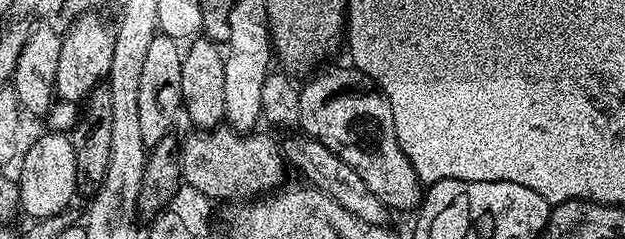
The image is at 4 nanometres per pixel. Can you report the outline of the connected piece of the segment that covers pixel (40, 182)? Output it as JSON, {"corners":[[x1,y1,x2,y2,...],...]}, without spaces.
{"corners":[[53,132,43,133,43,138,38,138,30,147,21,155,22,171,16,174,20,200,22,201,21,209,27,210,31,214,30,218,37,220,44,217,56,216,62,210,66,209,73,203,74,190,79,189,78,173,76,172,76,152,72,148,69,137,66,134,55,134]]}

